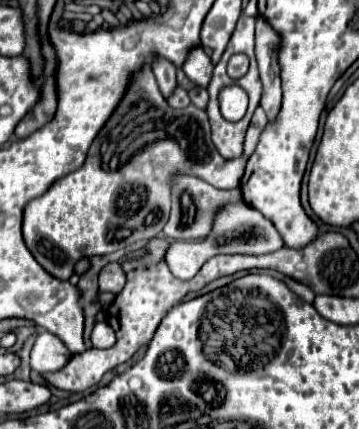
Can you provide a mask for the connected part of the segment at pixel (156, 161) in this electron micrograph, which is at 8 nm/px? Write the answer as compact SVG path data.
M259 18L255 28L255 58L263 82L263 96L251 120L251 132L247 132L245 138L245 158L237 160L225 160L217 154L205 110L199 110L193 104L181 110L167 106L151 68L145 68L143 74L135 76L119 108L91 144L85 164L65 178L59 178L47 194L31 200L23 228L27 248L35 260L51 276L67 280L73 274L73 264L83 256L111 254L125 250L139 240L155 238L169 220L171 178L177 172L203 178L215 188L239 186L247 156L259 142L267 118L269 122L275 122L281 110L277 50L279 38L275 30Z

